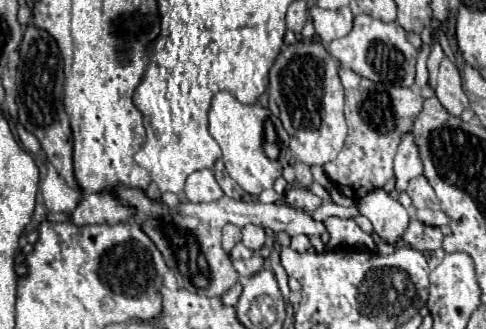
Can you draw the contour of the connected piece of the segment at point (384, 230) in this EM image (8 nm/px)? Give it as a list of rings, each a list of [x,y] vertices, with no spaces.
[[[336,188],[329,190],[332,201],[343,207],[358,205],[360,215],[366,215],[372,225],[374,233],[378,233],[386,243],[396,243],[400,239],[400,233],[408,227],[408,211],[398,203],[396,197],[386,193],[384,189],[374,189],[362,199],[350,199]]]

